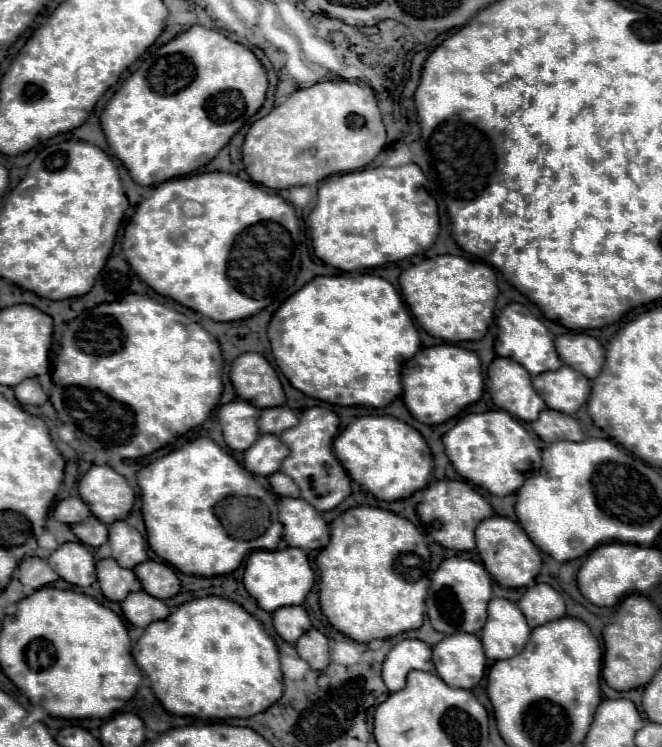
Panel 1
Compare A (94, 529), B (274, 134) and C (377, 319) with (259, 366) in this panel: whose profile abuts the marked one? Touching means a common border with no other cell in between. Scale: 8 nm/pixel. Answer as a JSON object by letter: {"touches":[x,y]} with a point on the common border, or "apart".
{"A":"apart","B":"apart","C":{"touches":[276,368]}}

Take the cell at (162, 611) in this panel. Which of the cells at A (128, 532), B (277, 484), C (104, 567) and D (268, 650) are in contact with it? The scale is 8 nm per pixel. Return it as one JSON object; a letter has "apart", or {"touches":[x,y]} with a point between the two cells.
{"A":"apart","B":"apart","C":{"touches":[131,592]},"D":{"touches":[157,621]}}

